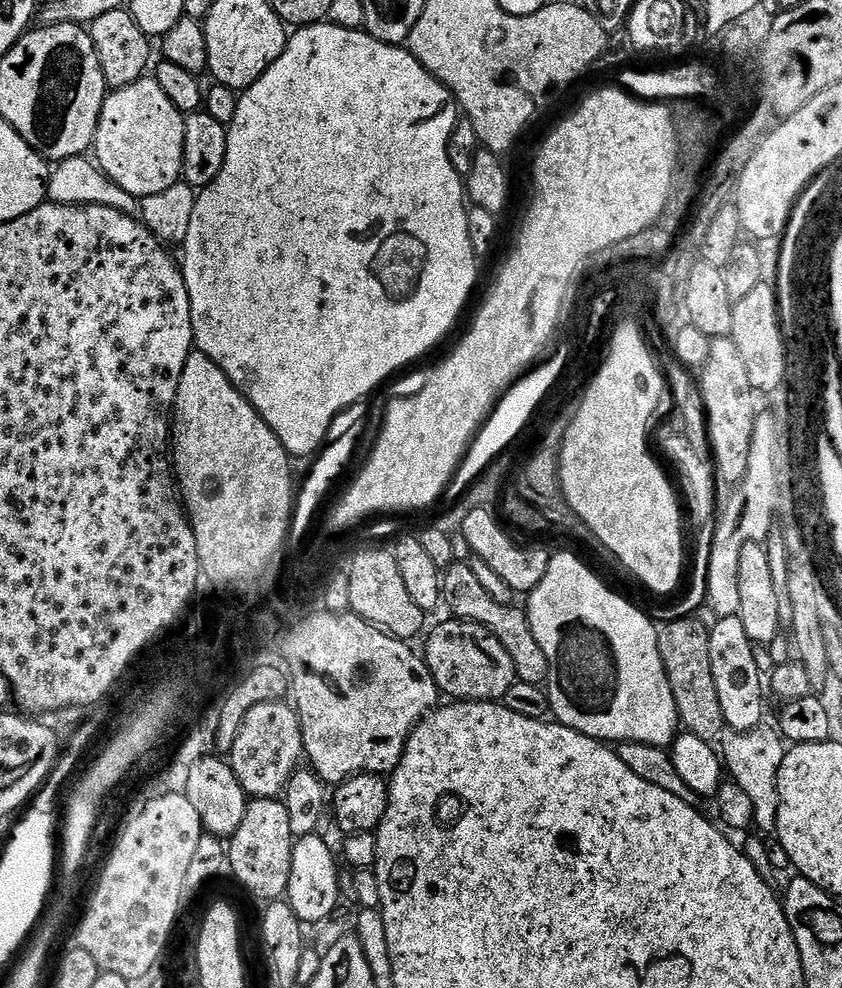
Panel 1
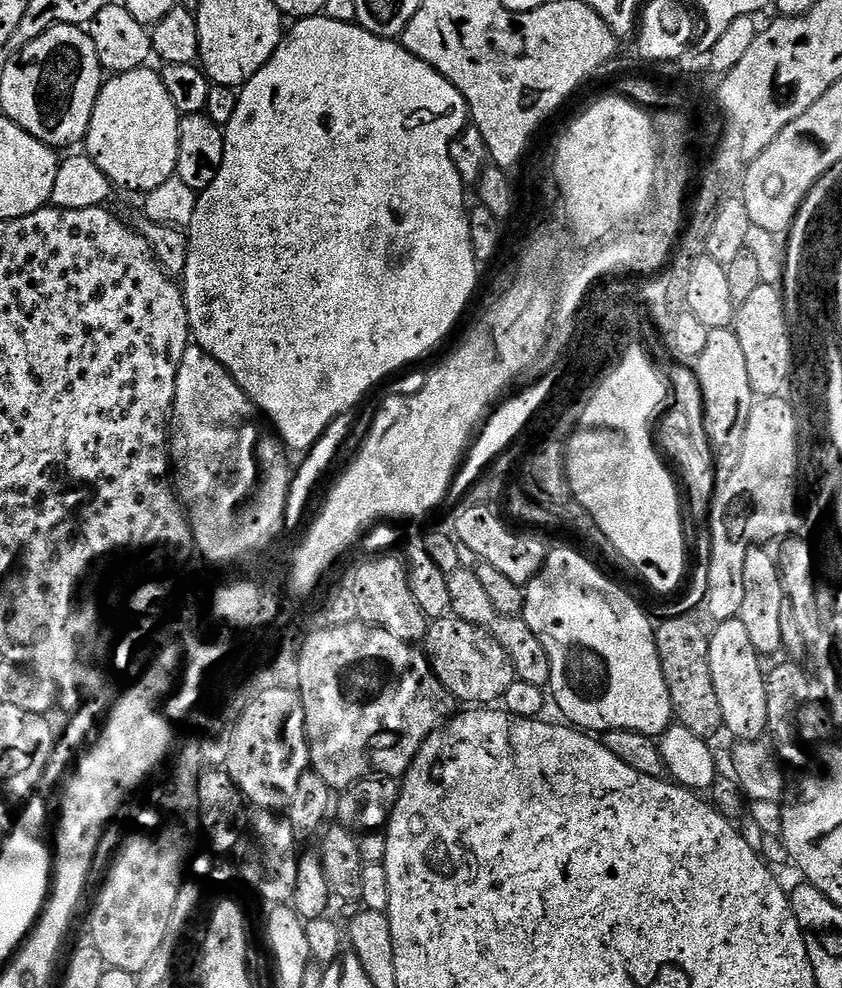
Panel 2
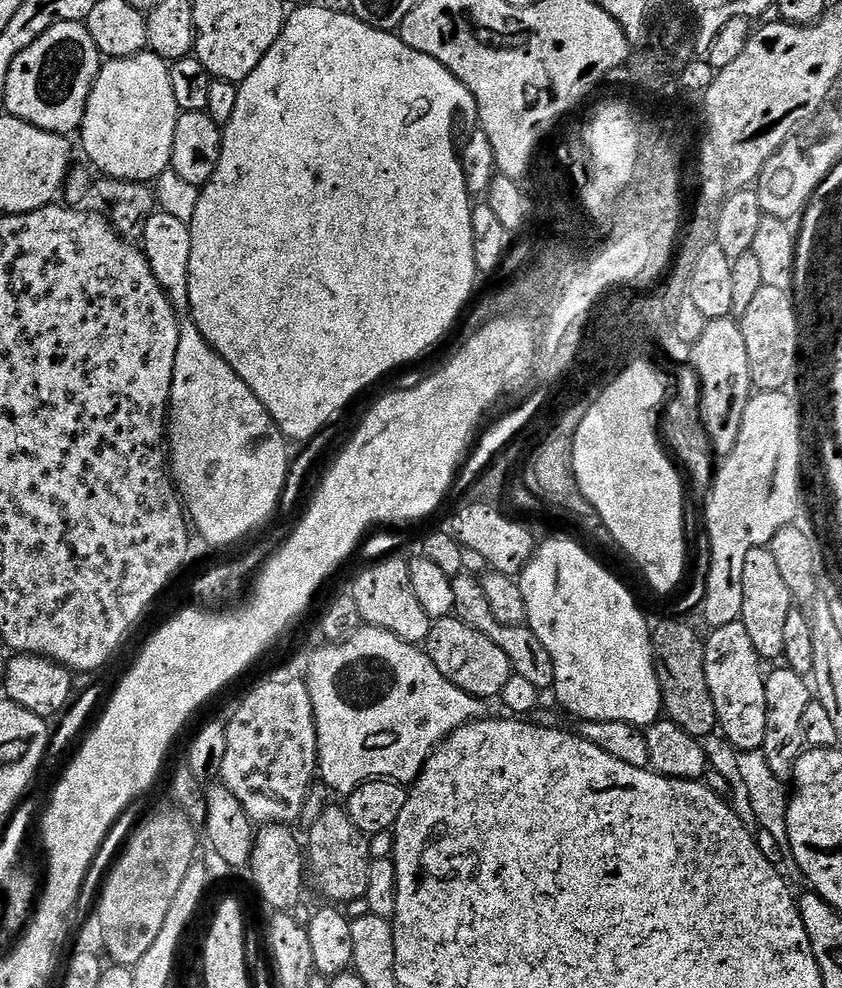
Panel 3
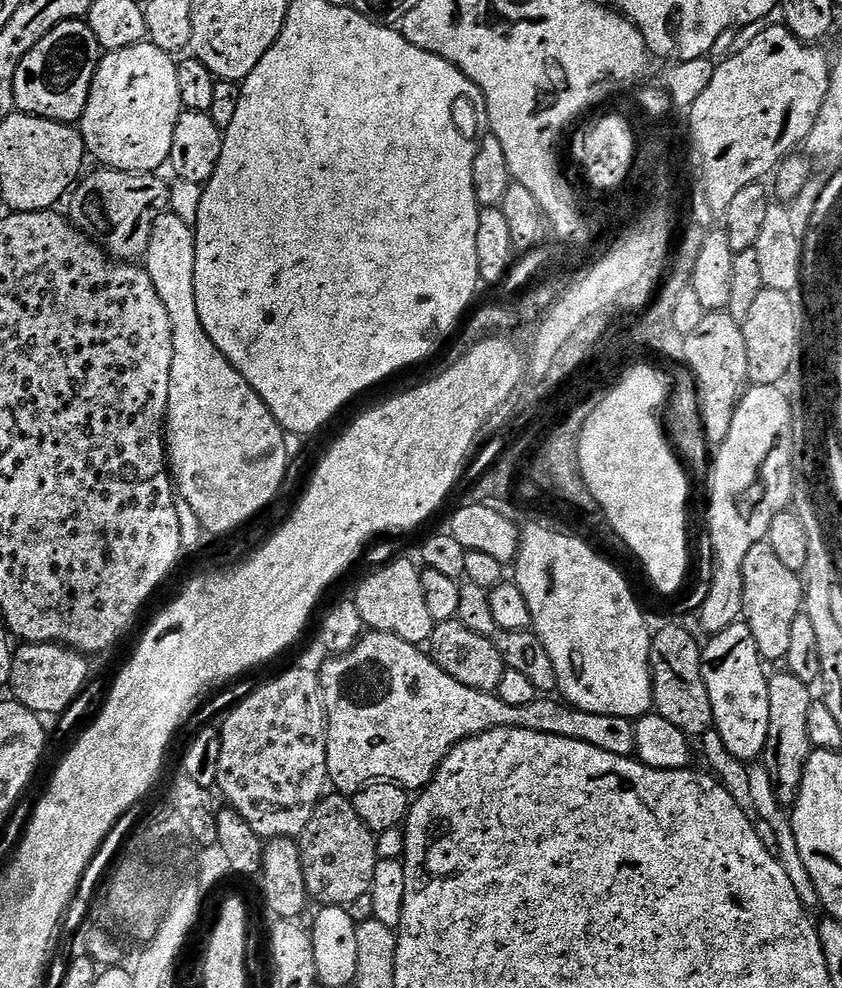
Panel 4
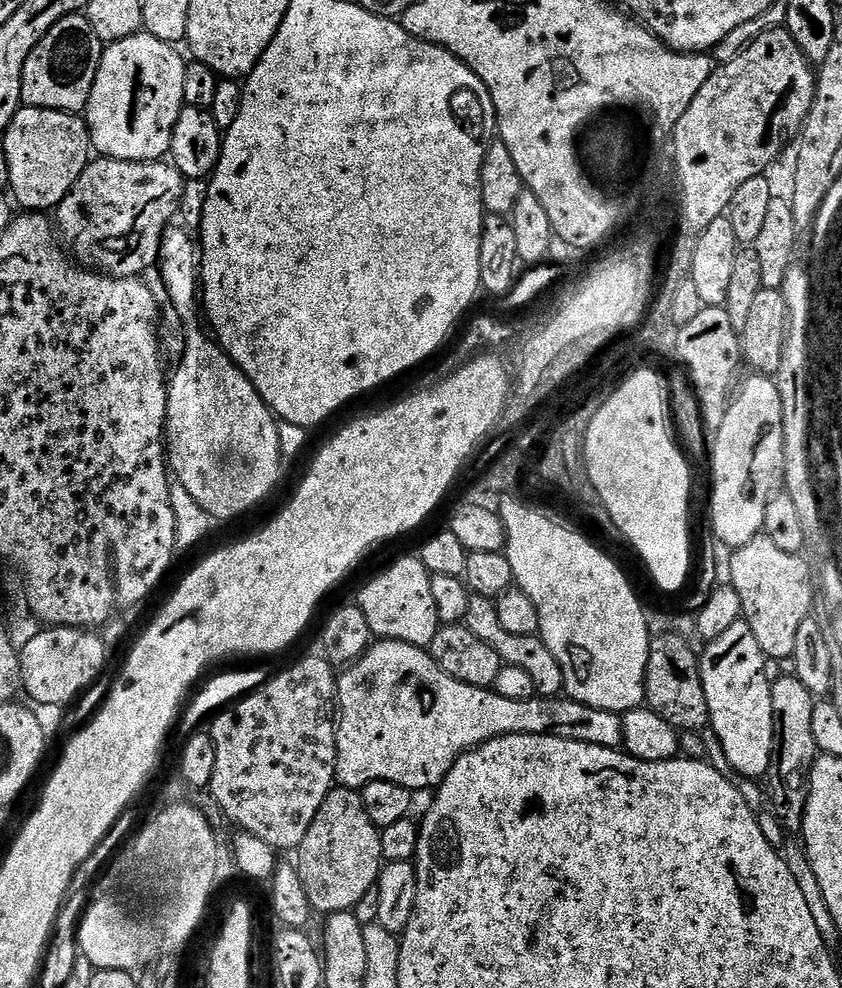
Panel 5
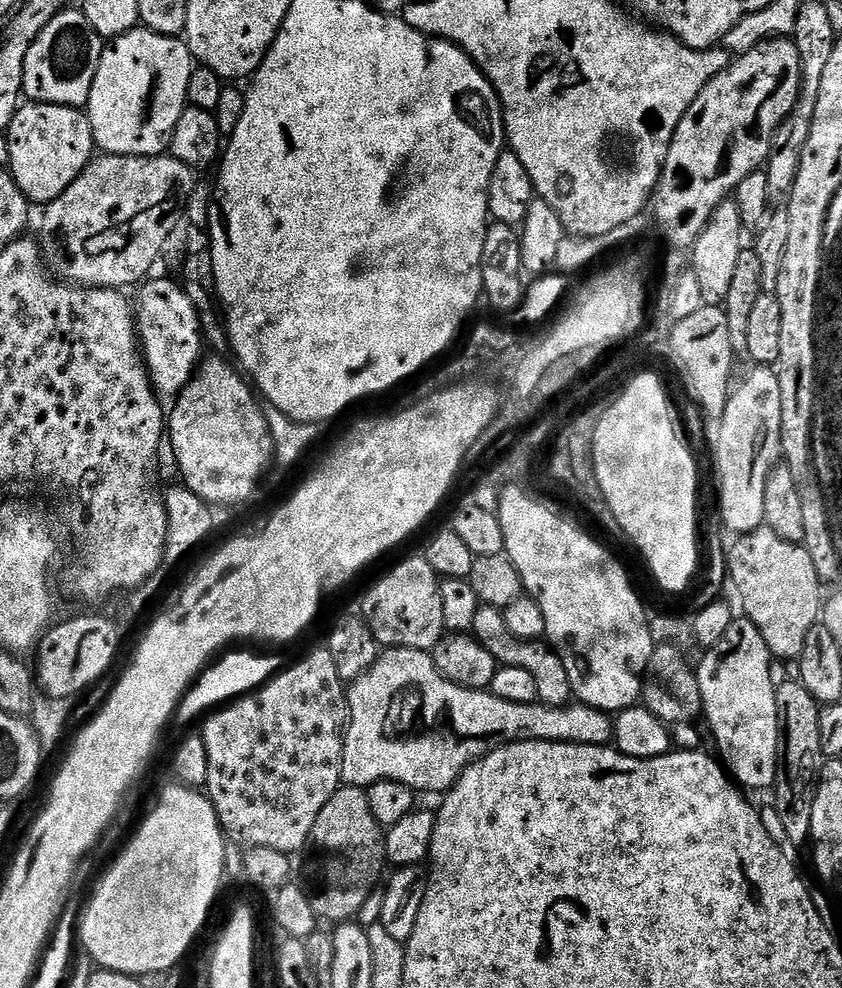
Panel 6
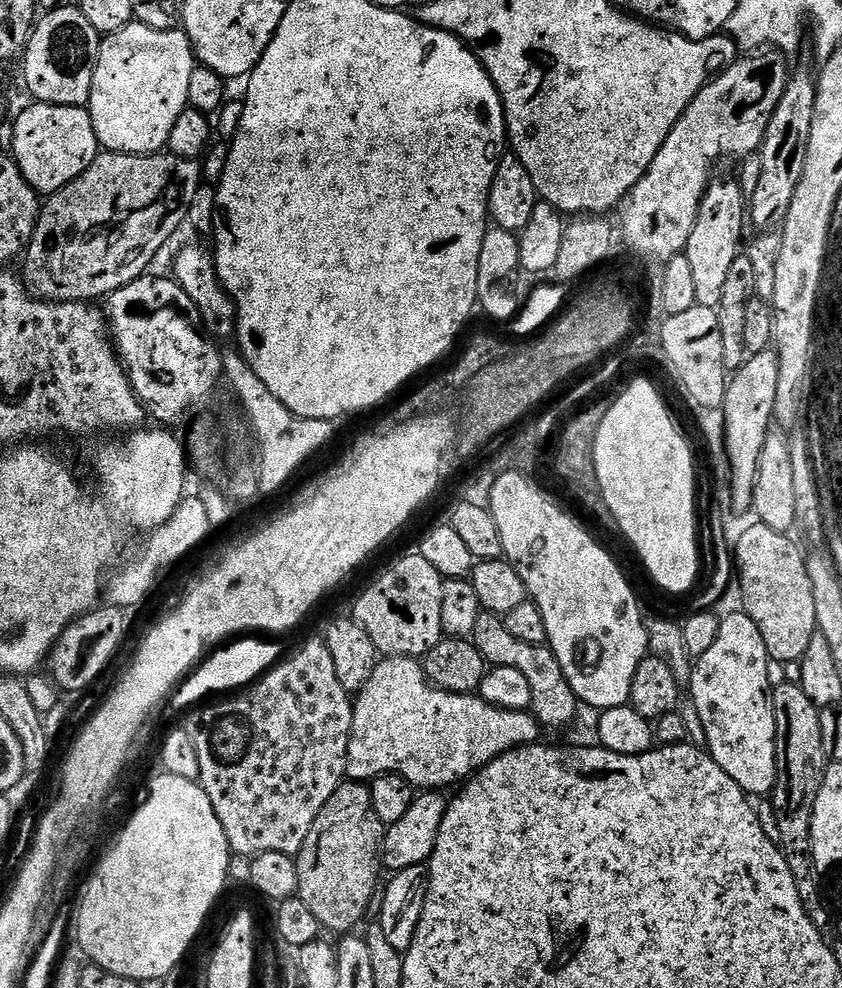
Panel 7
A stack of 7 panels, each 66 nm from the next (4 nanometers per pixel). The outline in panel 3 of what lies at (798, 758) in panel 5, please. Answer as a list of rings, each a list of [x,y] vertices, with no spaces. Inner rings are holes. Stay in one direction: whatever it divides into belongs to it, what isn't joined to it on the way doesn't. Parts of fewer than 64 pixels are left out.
[[[777,666],[774,674],[764,678],[766,686],[766,738],[764,739],[763,754],[766,762],[770,762],[770,770],[781,782],[792,779],[792,771],[798,758],[806,750],[802,734],[802,714],[806,706],[814,698],[809,681],[796,673],[793,668]]]

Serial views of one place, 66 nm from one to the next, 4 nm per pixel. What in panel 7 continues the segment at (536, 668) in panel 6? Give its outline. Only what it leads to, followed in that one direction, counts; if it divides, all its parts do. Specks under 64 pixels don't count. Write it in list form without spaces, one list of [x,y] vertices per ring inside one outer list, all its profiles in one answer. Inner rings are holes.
[[[481,611],[477,625],[470,637],[489,665],[497,668],[513,668],[522,673],[526,682],[530,682],[531,713],[545,729],[564,728],[576,716],[578,701],[570,682],[566,682],[566,674],[562,674],[562,666],[552,649],[539,644],[530,646],[530,642],[521,642],[513,638],[510,630],[506,630],[503,619],[493,612]]]

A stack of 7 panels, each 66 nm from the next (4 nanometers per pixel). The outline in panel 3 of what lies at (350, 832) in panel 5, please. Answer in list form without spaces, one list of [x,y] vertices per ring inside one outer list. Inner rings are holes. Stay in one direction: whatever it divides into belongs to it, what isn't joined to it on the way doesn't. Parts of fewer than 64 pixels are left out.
[[[340,806],[340,808],[325,807],[324,813],[317,822],[312,828],[307,829],[306,868],[310,873],[311,883],[313,880],[320,887],[321,894],[328,899],[325,901],[335,902],[340,906],[345,906],[344,904],[350,903],[351,900],[363,901],[366,894],[366,878],[370,874],[370,866],[373,861],[368,842],[369,837],[364,836],[362,830],[358,830],[358,826],[354,826],[354,822],[350,822],[350,814],[347,807],[344,806]]]

